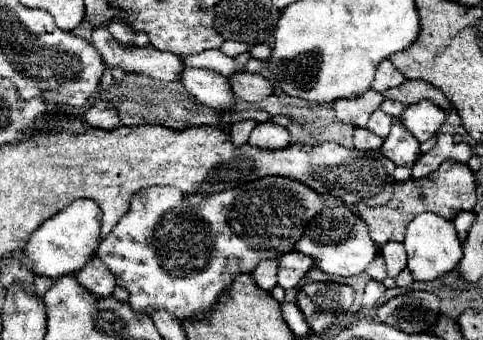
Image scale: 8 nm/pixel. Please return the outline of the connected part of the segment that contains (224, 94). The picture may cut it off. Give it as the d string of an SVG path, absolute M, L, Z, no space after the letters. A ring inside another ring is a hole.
M183 68L183 72L179 72L179 82L205 106L225 110L235 102L227 78L213 70Z

